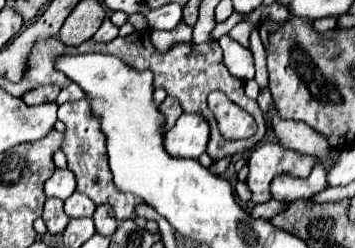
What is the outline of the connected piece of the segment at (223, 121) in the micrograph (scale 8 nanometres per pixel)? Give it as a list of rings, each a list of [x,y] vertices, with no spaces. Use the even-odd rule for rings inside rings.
[[[214,91],[208,97],[208,107],[216,117],[222,137],[248,139],[256,133],[254,117],[244,113],[244,109],[240,109],[238,105],[232,105],[232,101],[228,101],[228,97],[224,93]]]

